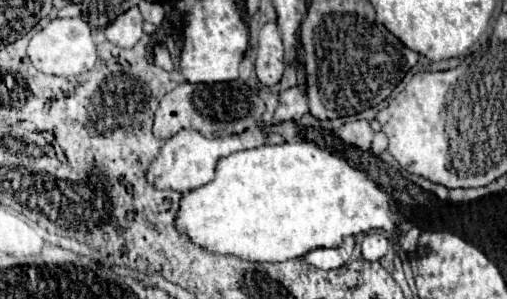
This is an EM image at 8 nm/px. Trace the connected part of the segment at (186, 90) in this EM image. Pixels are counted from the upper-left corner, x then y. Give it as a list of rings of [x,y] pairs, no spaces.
[[[227,81],[213,85],[185,83],[181,87],[175,87],[169,95],[161,99],[159,109],[155,113],[153,133],[159,139],[169,139],[177,135],[181,129],[195,129],[203,137],[225,137],[255,127],[263,113],[265,101],[259,97],[255,89],[251,89],[243,81]]]

